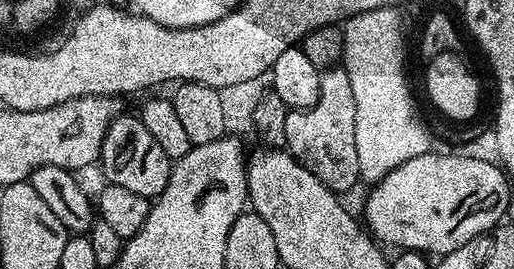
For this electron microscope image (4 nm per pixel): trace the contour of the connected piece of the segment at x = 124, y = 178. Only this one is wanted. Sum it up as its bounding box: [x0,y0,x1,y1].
[98,112,173,200]

